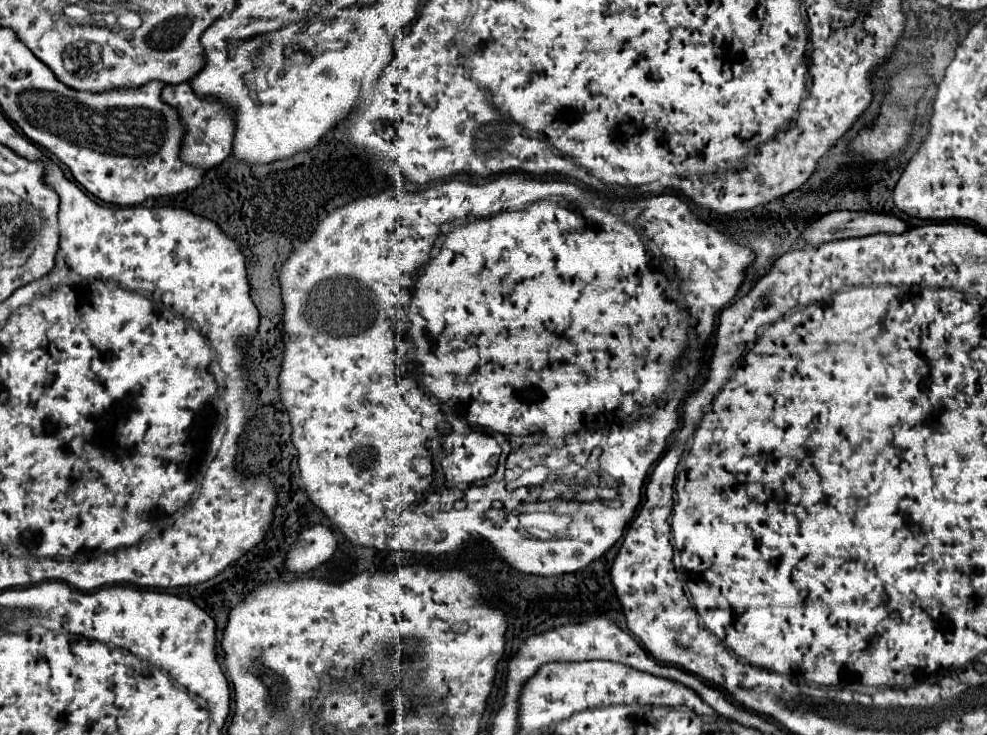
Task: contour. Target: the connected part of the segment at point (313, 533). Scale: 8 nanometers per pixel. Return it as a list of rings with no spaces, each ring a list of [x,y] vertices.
[[[314,525],[304,529],[292,543],[286,559],[286,567],[292,573],[306,573],[328,561],[336,551],[338,539],[326,525]]]

